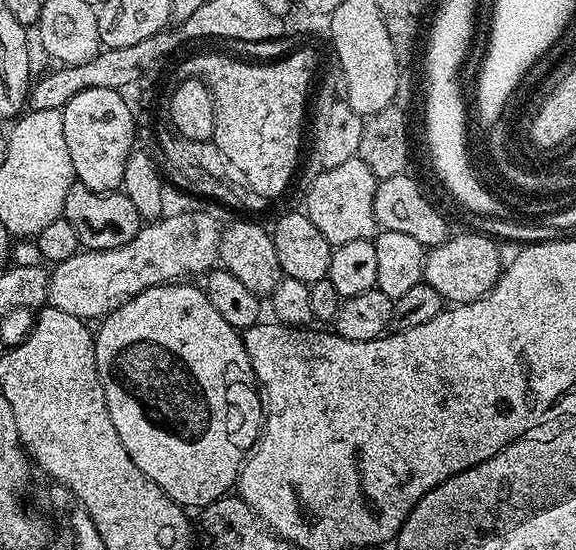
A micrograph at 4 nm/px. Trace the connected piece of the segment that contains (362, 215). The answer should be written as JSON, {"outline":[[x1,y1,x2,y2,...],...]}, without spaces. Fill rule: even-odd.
{"outline":[[357,157,344,161,344,165,336,165,336,169,319,170,318,176,310,183,306,191,306,207,304,213,324,233,324,237,332,245,356,241,357,239,373,240,379,230,374,216,374,198,379,179]]}

